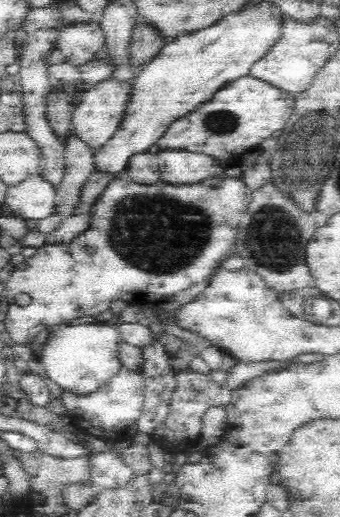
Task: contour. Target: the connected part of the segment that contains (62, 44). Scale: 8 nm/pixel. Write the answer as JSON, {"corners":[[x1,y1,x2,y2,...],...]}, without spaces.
{"corners":[[99,21,63,22,60,24,56,47,66,62,81,66,95,59,104,46,105,38]]}

